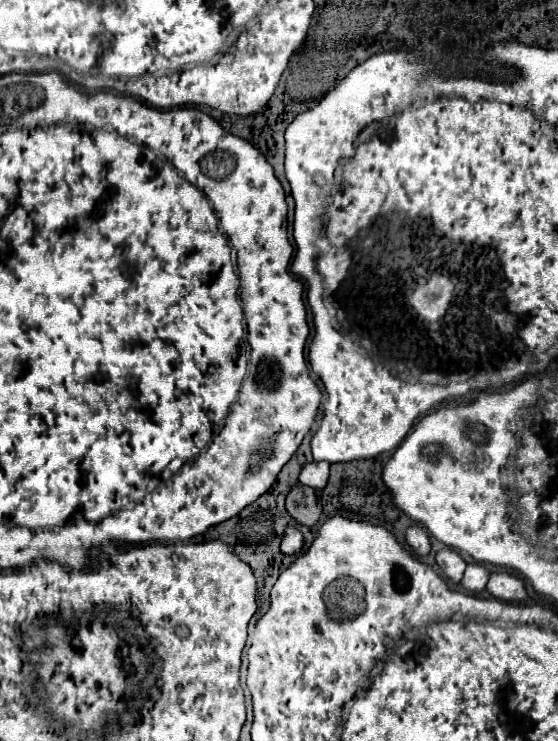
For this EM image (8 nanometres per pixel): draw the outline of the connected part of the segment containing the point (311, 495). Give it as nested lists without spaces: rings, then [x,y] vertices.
[[[296,484],[286,496],[286,510],[296,522],[304,526],[314,526],[322,514],[318,492],[310,486]]]

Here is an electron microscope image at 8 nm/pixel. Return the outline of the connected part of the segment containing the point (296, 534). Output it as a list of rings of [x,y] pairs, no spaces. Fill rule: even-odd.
[[[288,526],[284,530],[284,538],[282,538],[282,544],[280,544],[280,550],[284,554],[298,554],[304,546],[304,538],[300,534],[300,530],[296,530],[294,526]]]

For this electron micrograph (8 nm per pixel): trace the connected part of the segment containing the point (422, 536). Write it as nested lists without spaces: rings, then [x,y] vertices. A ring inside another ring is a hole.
[[[410,526],[408,532],[406,532],[406,540],[408,540],[408,544],[414,548],[414,552],[418,556],[426,556],[430,552],[430,538],[428,538],[424,528]]]

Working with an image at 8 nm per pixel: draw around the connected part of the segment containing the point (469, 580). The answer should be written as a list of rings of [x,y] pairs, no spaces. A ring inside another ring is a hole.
[[[468,564],[466,572],[464,572],[464,578],[462,578],[460,584],[468,592],[482,592],[486,588],[488,576],[490,576],[490,572],[484,566],[480,566],[480,564]]]

